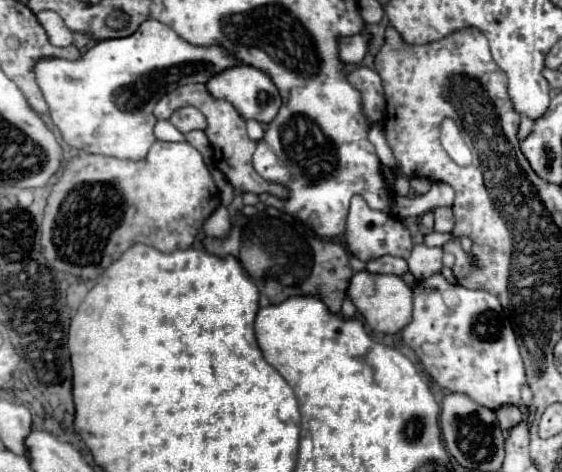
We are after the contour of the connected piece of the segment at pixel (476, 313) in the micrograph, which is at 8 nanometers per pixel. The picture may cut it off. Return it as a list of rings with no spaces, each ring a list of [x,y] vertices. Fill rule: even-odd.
[[[434,273],[414,287],[412,323],[402,331],[402,341],[414,349],[428,375],[442,389],[464,393],[492,411],[502,405],[520,405],[520,387],[526,383],[524,363],[496,295],[454,285],[442,273]]]

